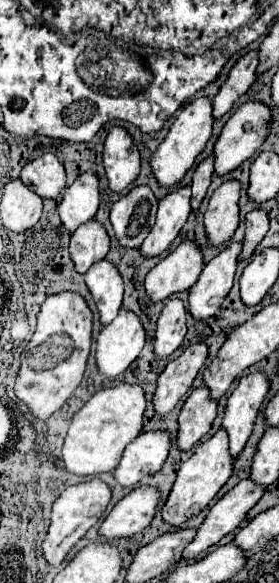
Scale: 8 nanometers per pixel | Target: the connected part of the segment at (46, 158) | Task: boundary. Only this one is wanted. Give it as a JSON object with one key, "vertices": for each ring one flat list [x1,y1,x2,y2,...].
{"vertices":[[43,153,23,167,21,179,43,199,57,197,65,187,65,167,55,153]]}

